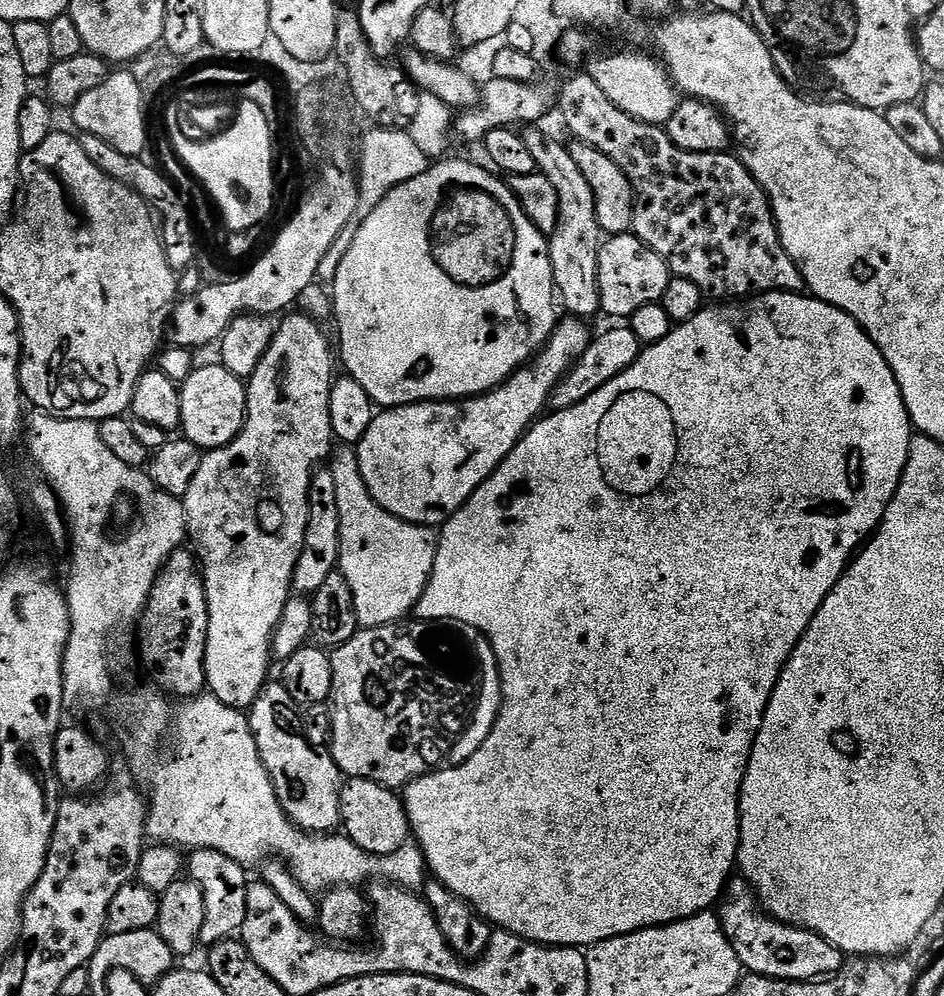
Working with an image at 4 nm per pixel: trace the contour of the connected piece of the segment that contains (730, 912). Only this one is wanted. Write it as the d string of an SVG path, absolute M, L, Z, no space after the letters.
M751 899L726 900L718 908L720 925L724 927L734 954L738 954L741 969L751 975L779 980L818 980L831 976L835 969L844 965L845 953L826 942L826 938L769 918Z

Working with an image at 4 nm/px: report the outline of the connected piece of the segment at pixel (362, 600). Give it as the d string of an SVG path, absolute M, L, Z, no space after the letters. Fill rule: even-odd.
M343 445L335 451L328 462L328 471L334 481L334 494L339 520L339 573L347 580L352 594L356 623L360 628L380 628L382 625L397 623L415 609L417 602L432 575L436 557L437 533L427 525L412 524L390 515L369 493L361 476L360 463L355 449Z

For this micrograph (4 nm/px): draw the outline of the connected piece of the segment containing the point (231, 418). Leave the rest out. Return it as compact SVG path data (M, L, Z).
M220 362L208 364L205 368L193 367L189 376L179 385L179 390L180 428L189 442L202 450L224 448L240 433L244 415L248 412L246 384Z

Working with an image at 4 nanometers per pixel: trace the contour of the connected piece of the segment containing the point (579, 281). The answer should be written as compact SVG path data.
M529 127L522 134L523 142L526 144L527 150L533 155L536 169L540 174L547 178L554 192L558 197L558 222L554 235L549 237L549 252L551 254L552 273L554 274L557 295L559 296L561 305L566 306L569 315L577 319L590 320L596 312L601 311L600 292L597 286L597 260L600 257L600 245L602 243L600 227L598 226L598 218L596 214L596 199L593 196L593 190L590 184L583 177L578 164L574 162L571 149L558 142L554 138L548 138L537 127Z

